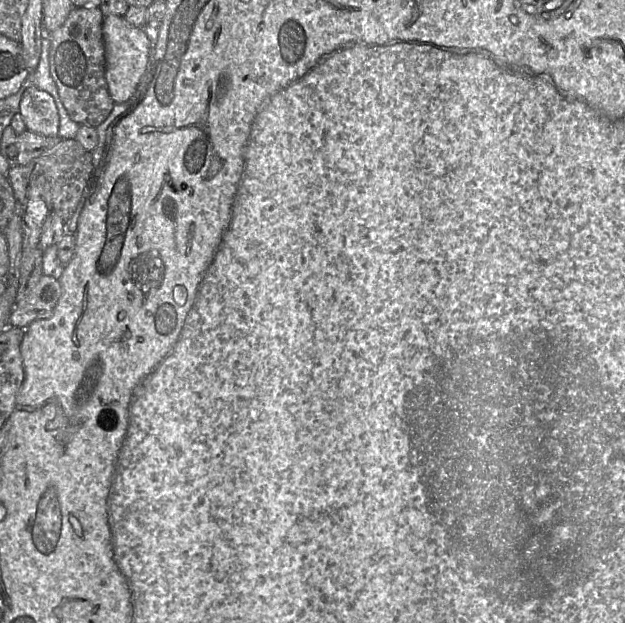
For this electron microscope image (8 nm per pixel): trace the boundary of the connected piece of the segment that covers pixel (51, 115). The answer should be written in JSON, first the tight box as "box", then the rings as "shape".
{"box":[19,86,59,137],"shape":[[[35,86],[28,87],[20,101],[19,114],[26,130],[45,137],[58,136],[59,115],[53,97]]]}

